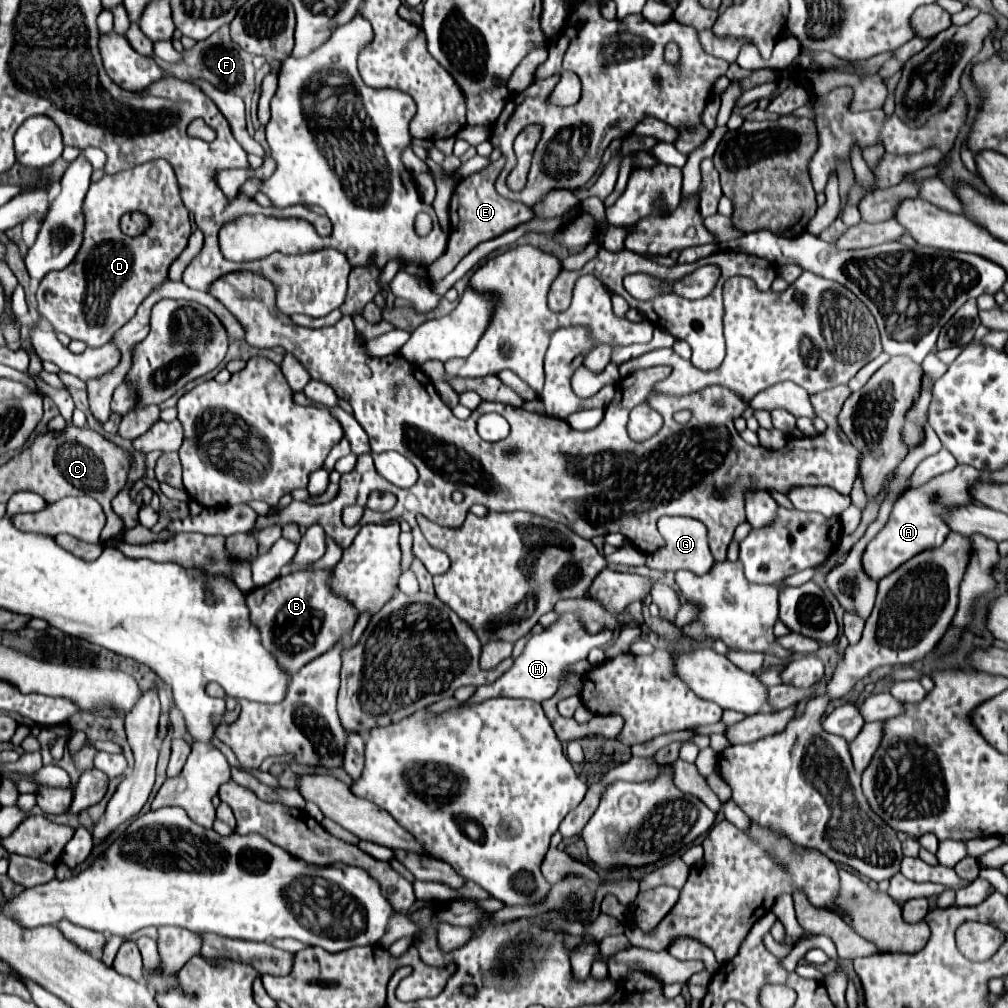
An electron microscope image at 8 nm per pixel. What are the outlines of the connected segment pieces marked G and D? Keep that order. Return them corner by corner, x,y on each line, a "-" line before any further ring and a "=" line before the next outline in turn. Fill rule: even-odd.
663,516
657,522
657,530
661,532
665,544
647,556
647,566
653,570
691,570
695,574
705,574
713,566
713,556
707,546
707,528
703,522
685,516
=
151,160
131,170
105,174
99,182
93,182
83,200
83,216
85,216
83,244
75,260
67,268
51,272
41,280
37,290
37,302
41,316
45,316
57,332
67,334
71,340
85,342
87,348
99,348
107,344
113,338
113,334
119,328
123,328
127,320
135,316
139,304
153,292
153,288
163,284
171,262
187,246
187,240
191,236
191,224
189,224
189,212
179,196
179,184
173,174
173,168
165,160
-
127,212
141,212
149,218
151,224
149,228
145,228
141,236
129,238
121,232
119,220

